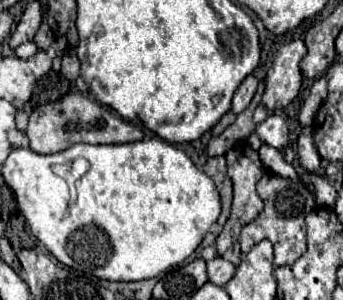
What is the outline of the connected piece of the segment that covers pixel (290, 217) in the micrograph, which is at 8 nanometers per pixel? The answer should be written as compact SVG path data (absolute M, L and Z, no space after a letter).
M266 172L258 182L258 194L264 200L264 210L260 216L242 228L240 248L242 252L250 252L254 244L268 238L274 244L274 268L284 264L294 264L306 252L306 228L304 218L314 208L314 196L308 192L302 180L288 180L274 172Z

